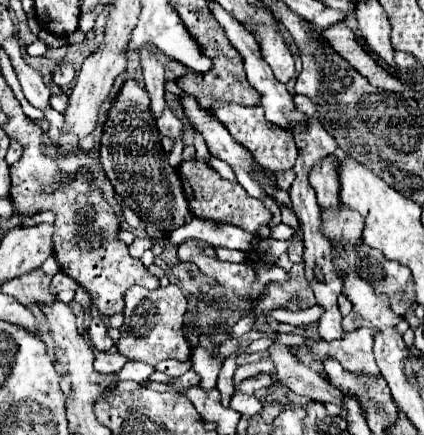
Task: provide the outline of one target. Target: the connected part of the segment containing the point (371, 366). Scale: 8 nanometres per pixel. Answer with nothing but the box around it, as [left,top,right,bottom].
[246,328,380,376]

